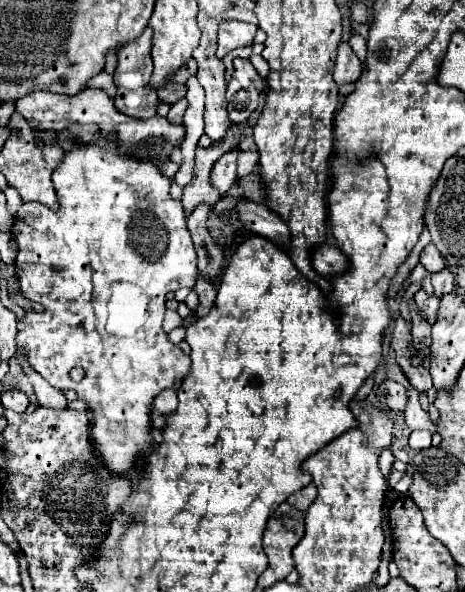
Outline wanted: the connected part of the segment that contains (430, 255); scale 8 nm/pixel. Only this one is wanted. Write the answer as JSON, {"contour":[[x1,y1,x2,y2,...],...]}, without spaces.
{"contour":[[432,242,422,250,422,254,420,254,420,262,426,266,428,272,438,272,438,270,444,268,444,260,442,260,438,248,436,248]]}

